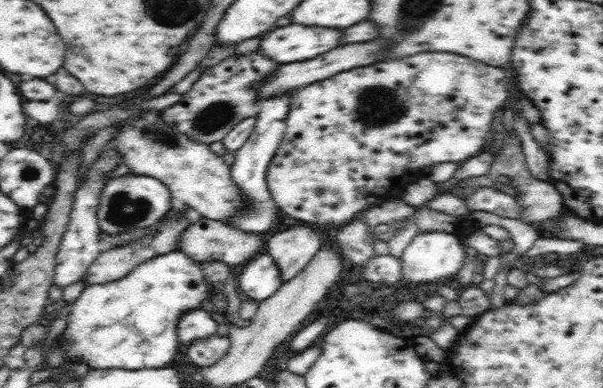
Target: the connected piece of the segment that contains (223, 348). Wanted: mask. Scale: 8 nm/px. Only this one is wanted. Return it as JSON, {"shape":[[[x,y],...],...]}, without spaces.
{"shape":[[[229,336],[206,337],[206,339],[196,339],[192,346],[182,348],[184,355],[196,365],[197,368],[203,368],[216,363],[222,357],[226,357],[228,347],[230,347]]]}

